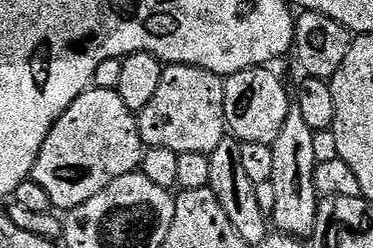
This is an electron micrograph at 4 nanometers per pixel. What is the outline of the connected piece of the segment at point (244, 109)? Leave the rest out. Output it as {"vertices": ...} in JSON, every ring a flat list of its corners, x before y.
{"vertices":[[269,67,249,68,225,77,224,114,226,127,233,139,247,144,260,142,273,146,276,134,284,127,284,118,288,118,288,110,292,106,292,96,286,93,282,80]]}

